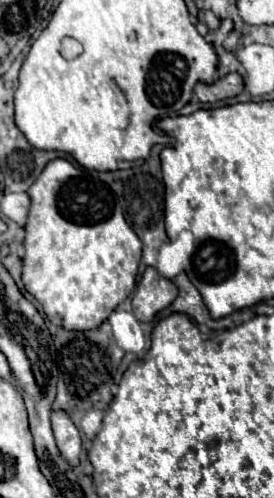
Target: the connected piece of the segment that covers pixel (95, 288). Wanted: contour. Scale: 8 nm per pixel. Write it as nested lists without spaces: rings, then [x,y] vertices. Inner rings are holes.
[[[67,158],[51,160],[27,192],[31,196],[31,210],[25,224],[23,284],[53,324],[67,330],[93,330],[133,292],[143,244],[125,222],[111,188]]]

